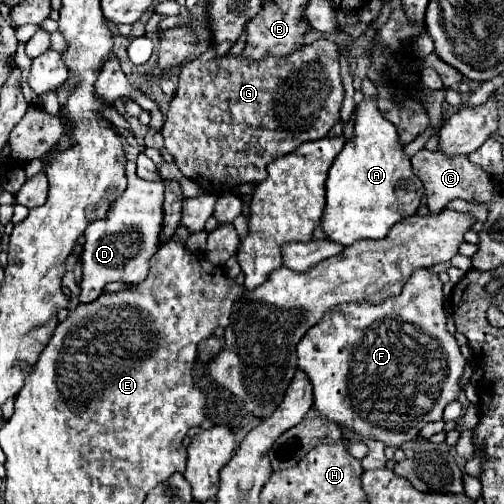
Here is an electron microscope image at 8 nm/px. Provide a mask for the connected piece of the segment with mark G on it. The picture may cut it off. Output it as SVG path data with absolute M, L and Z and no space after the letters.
M318 39L310 45L304 45L302 49L298 49L298 53L290 53L290 57L266 57L266 61L246 61L246 57L232 57L232 55L206 55L204 53L192 61L188 61L182 71L180 71L180 81L178 81L178 91L174 95L174 99L170 101L170 109L168 109L168 117L166 123L162 127L162 135L164 135L164 145L170 151L170 155L174 155L178 169L182 171L182 175L186 175L188 179L196 181L206 193L212 195L224 195L226 189L230 191L230 187L236 187L240 183L260 183L268 177L266 173L266 165L286 153L290 153L296 145L302 145L306 141L316 141L326 137L326 133L340 123L340 107L344 101L344 87L340 81L340 65L338 65L338 45L328 41L328 39Z

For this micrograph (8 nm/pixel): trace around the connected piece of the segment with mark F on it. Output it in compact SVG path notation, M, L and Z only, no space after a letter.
M428 269L414 271L402 293L382 305L350 303L334 313L330 311L328 317L302 337L296 345L296 355L298 369L302 369L312 383L312 409L318 417L336 423L340 429L348 429L362 439L380 439L386 447L400 447L404 441L416 439L426 423L442 419L444 407L462 391L460 381L466 365L454 335L446 329L442 281Z

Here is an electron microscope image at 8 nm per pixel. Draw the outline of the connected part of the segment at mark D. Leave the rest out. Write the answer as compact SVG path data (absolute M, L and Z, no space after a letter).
M126 169L128 187L114 201L104 219L96 219L86 227L86 243L82 249L82 291L78 299L82 303L94 301L104 293L104 285L112 281L140 283L150 269L150 259L162 245L162 221L164 221L164 183L152 183L138 179L134 169Z

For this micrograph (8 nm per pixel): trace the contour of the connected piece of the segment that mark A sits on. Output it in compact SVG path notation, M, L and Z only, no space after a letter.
M378 95L362 99L354 109L354 137L328 171L326 209L320 223L326 237L346 247L360 239L382 239L394 223L416 213L422 197L424 185L412 171L398 129L378 109Z

